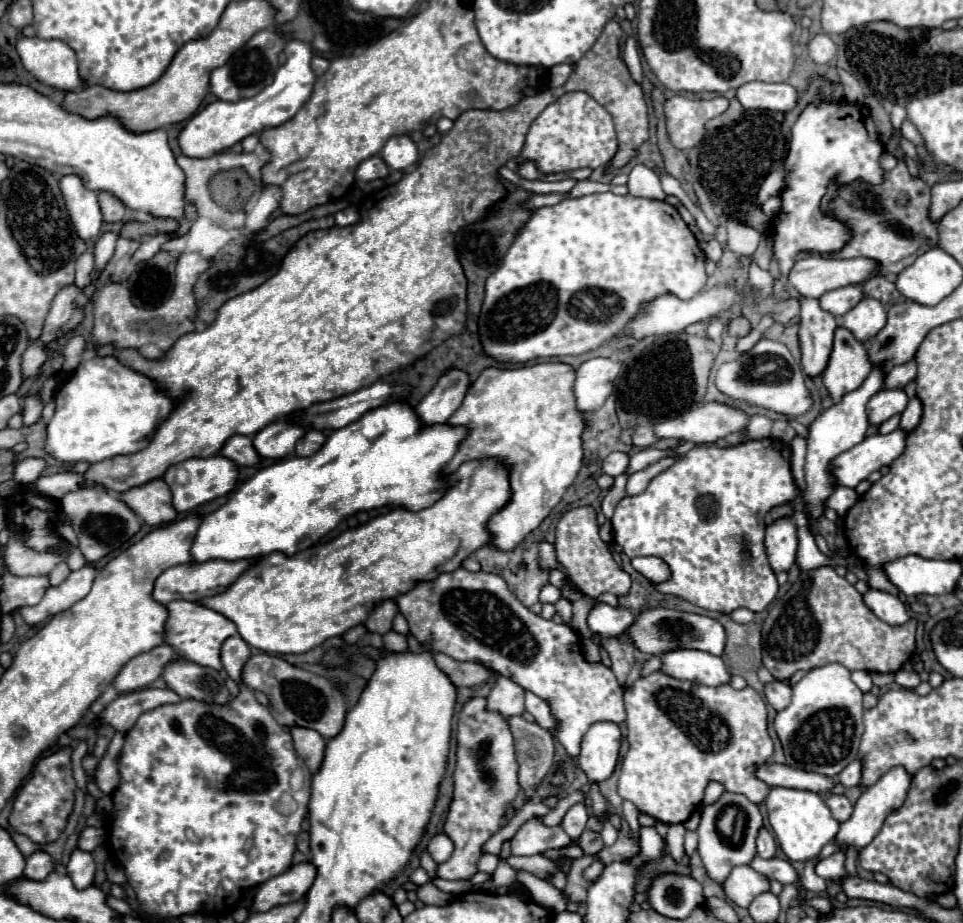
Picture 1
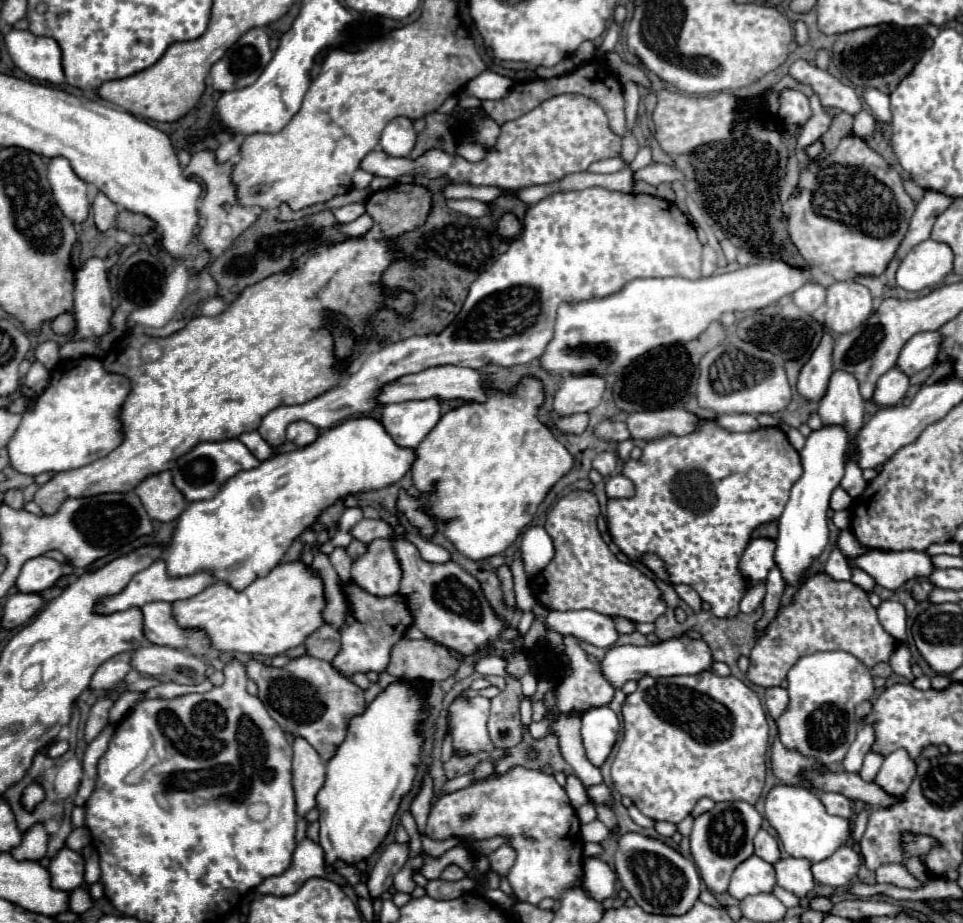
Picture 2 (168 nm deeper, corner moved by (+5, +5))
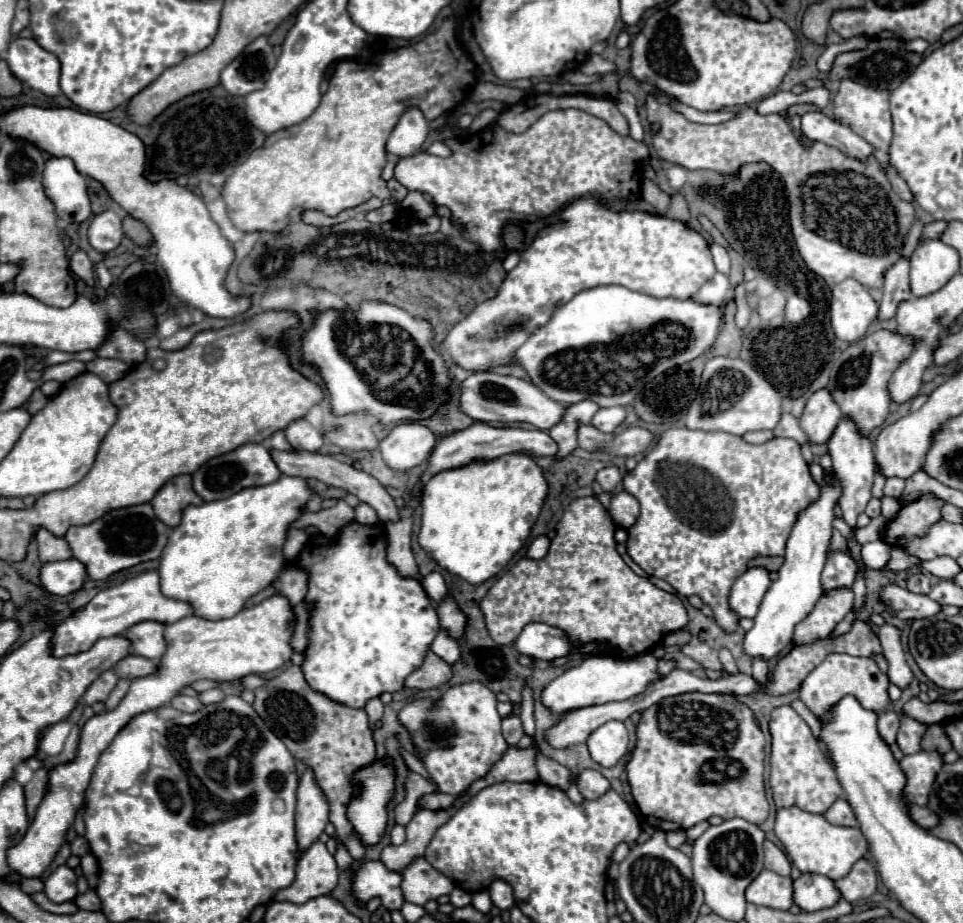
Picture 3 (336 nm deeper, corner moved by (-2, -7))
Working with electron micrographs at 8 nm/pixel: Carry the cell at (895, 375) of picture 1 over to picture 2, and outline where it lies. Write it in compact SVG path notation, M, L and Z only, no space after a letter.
M922 331L914 335L902 347L900 357L898 357L898 367L906 375L914 375L930 367L940 353L940 345L942 345L942 335L938 331Z

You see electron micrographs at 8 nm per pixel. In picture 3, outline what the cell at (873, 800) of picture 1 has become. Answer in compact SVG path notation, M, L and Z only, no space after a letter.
M919 751L913 755L905 755L899 765L905 773L905 787L903 787L901 795L907 797L909 803L927 805L929 787L933 785L933 779L943 765L941 755L929 753L929 751Z

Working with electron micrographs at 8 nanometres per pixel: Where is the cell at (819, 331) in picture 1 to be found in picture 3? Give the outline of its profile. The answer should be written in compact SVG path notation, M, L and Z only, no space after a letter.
M819 389L807 399L805 411L799 421L811 443L827 443L839 419L841 409L837 407L829 389Z

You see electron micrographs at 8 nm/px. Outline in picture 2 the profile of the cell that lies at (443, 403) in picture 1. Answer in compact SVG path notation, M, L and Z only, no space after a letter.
M436 399L406 401L382 407L382 419L386 433L406 449L418 447L418 443L440 421L440 403Z

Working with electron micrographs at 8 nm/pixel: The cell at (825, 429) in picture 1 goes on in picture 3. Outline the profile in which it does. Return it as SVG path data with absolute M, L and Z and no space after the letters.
M825 471L823 473L825 483L821 485L819 497L809 503L797 517L793 531L787 539L787 549L785 549L785 561L779 569L779 579L773 581L769 587L767 595L763 597L759 605L759 613L755 615L755 625L753 629L747 631L745 635L745 653L751 657L763 657L763 659L773 659L777 657L793 639L795 627L811 613L815 607L817 599L821 597L821 571L827 563L827 553L831 545L831 531L833 531L833 509L843 493L841 481L837 479L835 473Z

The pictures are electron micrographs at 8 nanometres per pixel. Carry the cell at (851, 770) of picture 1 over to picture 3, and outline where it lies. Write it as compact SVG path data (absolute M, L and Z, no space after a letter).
M881 711L879 721L877 721L877 729L879 729L879 735L883 737L883 741L887 745L893 745L897 729L899 729L899 715L893 711Z

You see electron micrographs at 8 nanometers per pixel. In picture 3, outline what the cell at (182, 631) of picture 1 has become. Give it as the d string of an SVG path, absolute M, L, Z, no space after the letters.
M141 621L125 631L125 637L133 643L133 651L147 659L161 659L165 655L165 637L163 623L157 621Z

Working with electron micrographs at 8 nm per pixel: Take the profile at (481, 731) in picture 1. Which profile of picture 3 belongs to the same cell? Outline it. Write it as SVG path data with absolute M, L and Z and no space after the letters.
M455 887L449 897L451 897L451 905L453 907L465 907L465 905L471 903L471 893L461 889L461 887Z

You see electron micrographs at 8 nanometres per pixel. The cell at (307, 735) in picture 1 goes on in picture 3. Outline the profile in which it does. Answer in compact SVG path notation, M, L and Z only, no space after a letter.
M307 767L305 773L301 775L301 783L297 789L295 825L297 825L299 851L307 849L311 843L317 841L317 837L323 833L327 821L329 821L327 797L323 795L321 787L317 785L313 769Z

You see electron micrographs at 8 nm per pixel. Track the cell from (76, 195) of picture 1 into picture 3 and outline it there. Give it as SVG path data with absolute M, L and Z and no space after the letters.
M51 157L43 171L43 185L45 193L53 199L55 211L59 219L69 223L83 223L91 215L91 201L87 193L87 179L75 169L73 161L69 157Z

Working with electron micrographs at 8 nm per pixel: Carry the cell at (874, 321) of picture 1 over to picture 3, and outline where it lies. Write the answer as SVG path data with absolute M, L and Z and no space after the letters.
M845 279L831 293L831 327L841 341L859 341L877 319L879 305L855 279Z

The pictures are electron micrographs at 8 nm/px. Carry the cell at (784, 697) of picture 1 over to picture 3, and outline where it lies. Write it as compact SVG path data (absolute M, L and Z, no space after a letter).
M781 705L773 709L771 721L771 791L777 809L797 805L799 809L811 813L825 813L835 799L843 795L843 787L837 781L833 767L825 761L817 739L813 737L809 725L799 717L791 705Z

